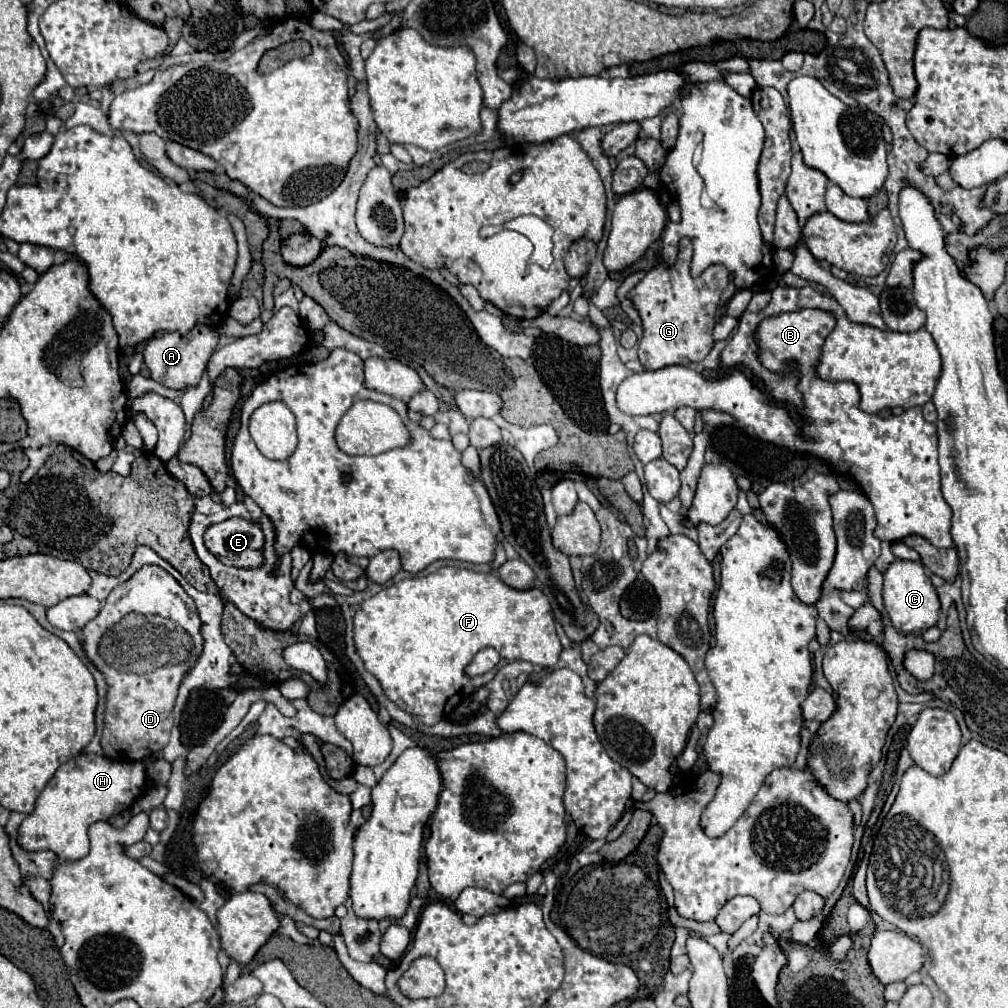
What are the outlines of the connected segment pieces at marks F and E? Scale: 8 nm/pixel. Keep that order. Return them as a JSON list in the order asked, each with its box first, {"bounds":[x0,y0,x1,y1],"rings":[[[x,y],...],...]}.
[{"bounds":[353,566,563,724],"rings":[[[443,566],[429,576],[407,578],[383,588],[379,594],[367,598],[359,606],[353,624],[357,626],[355,648],[361,660],[365,662],[365,670],[379,680],[385,696],[391,702],[395,702],[401,710],[417,716],[423,724],[435,724],[439,720],[449,718],[453,708],[461,704],[459,700],[471,696],[475,688],[485,686],[489,680],[495,678],[497,670],[503,668],[503,664],[497,664],[497,668],[487,674],[473,678],[467,676],[465,668],[479,650],[491,646],[501,654],[501,660],[505,664],[525,660],[543,668],[553,668],[563,650],[551,614],[551,606],[543,590],[517,590],[507,586],[499,576],[473,570],[459,570],[453,566]]]},{"bounds":[203,518,263,568],"rings":[[[229,518],[207,528],[203,538],[207,550],[223,564],[237,568],[257,568],[263,560],[263,532],[255,522]]]}]

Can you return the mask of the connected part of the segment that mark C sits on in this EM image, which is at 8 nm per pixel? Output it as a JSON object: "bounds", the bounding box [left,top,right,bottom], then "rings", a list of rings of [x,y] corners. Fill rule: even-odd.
{"bounds":[883,560,939,634],"rings":[[[895,560],[889,564],[887,572],[883,572],[883,600],[885,600],[885,610],[889,614],[891,624],[895,626],[897,632],[903,634],[919,634],[931,626],[937,624],[939,620],[939,598],[937,592],[929,580],[929,576],[923,570],[921,562],[911,562],[911,560]]]}

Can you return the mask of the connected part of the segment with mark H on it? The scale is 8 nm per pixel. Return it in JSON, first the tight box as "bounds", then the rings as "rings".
{"bounds":[17,754,145,862],"rings":[[[79,754],[61,764],[49,784],[37,798],[35,810],[21,822],[17,844],[27,852],[53,850],[59,860],[75,862],[89,854],[87,828],[93,822],[109,820],[111,816],[131,808],[143,794],[145,766],[143,762],[119,762],[97,754]]]}

